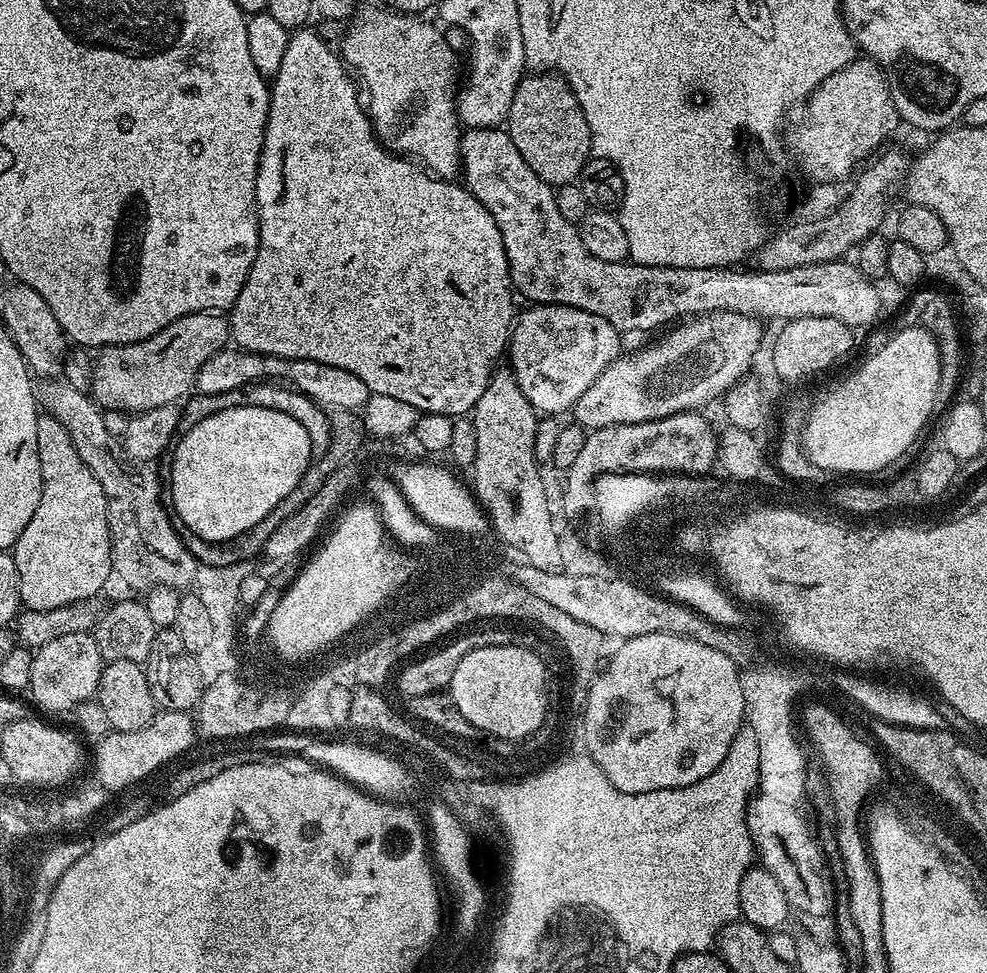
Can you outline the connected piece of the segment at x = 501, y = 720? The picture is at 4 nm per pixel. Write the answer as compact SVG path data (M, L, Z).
M511 644L508 648L488 648L488 652L471 652L468 660L463 660L460 668L454 670L452 688L456 699L454 706L462 710L462 718L474 725L477 733L489 737L522 732L534 718L544 716L544 672L540 672L540 657L528 656L528 652L522 652L518 644Z

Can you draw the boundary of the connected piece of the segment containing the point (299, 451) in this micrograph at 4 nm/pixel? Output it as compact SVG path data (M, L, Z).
M238 406L234 409L226 409L211 414L210 417L204 418L202 422L198 422L188 433L181 435L171 449L172 473L170 481L172 481L172 504L170 500L170 508L174 513L175 519L181 525L184 523L183 527L187 531L198 534L198 538L208 540L212 544L222 544L226 540L238 538L238 534L251 532L254 526L258 526L258 522L262 522L262 518L266 518L266 514L270 514L270 502L282 499L284 492L291 490L292 485L297 482L299 474L302 471L301 462L307 455L307 444L308 439L304 431L301 431L300 427L297 427L297 424L292 423L292 420L287 418L286 414L279 413L278 410L263 409L262 406Z

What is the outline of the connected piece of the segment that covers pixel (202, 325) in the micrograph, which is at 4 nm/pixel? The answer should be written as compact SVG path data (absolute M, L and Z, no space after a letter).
M186 314L186 318L170 322L170 326L150 338L133 344L112 344L103 349L94 360L90 395L101 409L116 409L127 414L175 405L195 389L198 370L206 366L206 358L221 352L229 340L230 324L223 315Z

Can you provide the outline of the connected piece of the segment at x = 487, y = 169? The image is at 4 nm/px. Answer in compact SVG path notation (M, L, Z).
M503 127L467 129L460 138L460 162L463 183L471 192L473 200L482 202L482 206L490 210L496 230L502 234L513 289L519 295L521 292L533 305L561 304L589 311L590 314L606 319L621 334L652 332L655 328L663 329L681 318L703 316L709 312L737 312L743 316L753 316L761 322L787 322L803 316L834 318L853 330L874 323L880 316L880 292L876 289L879 287L866 274L862 274L855 263L844 258L781 272L739 272L741 269L736 266L659 268L631 262L615 264L602 262L602 258L594 258L594 254L590 254L590 250L582 246L579 227L567 221L558 210L553 185L542 182L542 178L538 178L538 174L534 174L534 170L526 166L526 158L518 154L518 146L514 146Z

